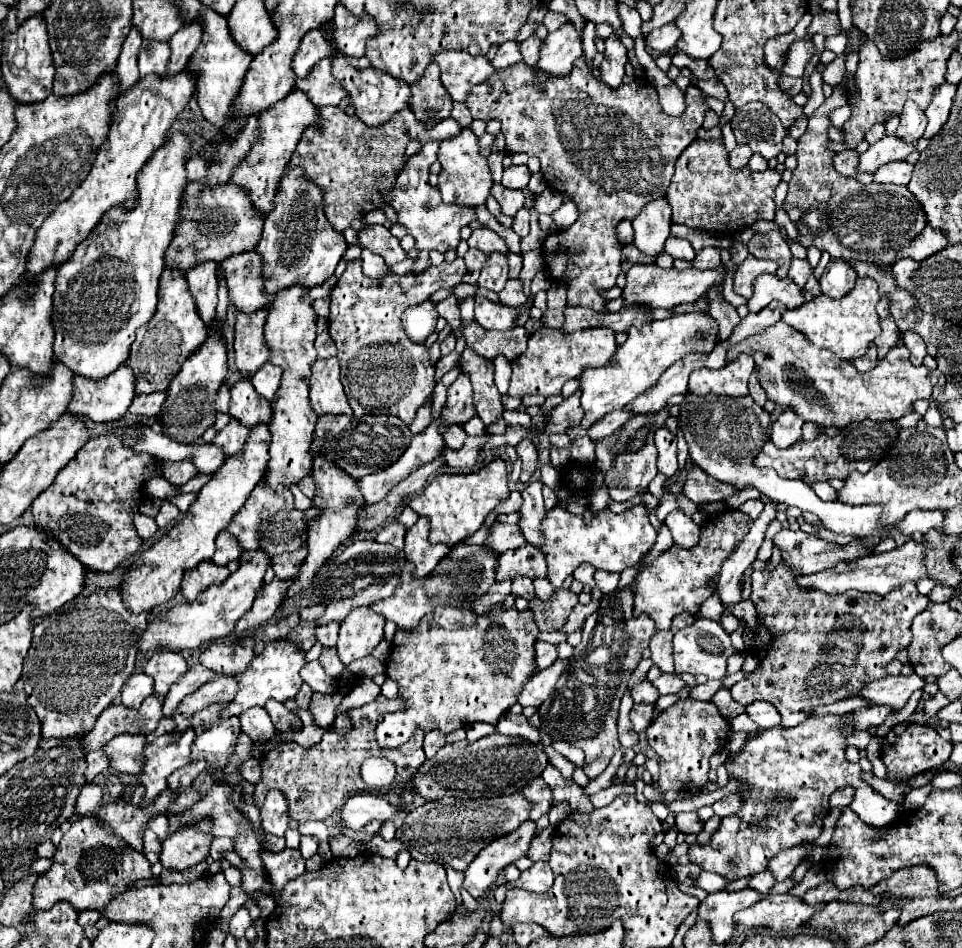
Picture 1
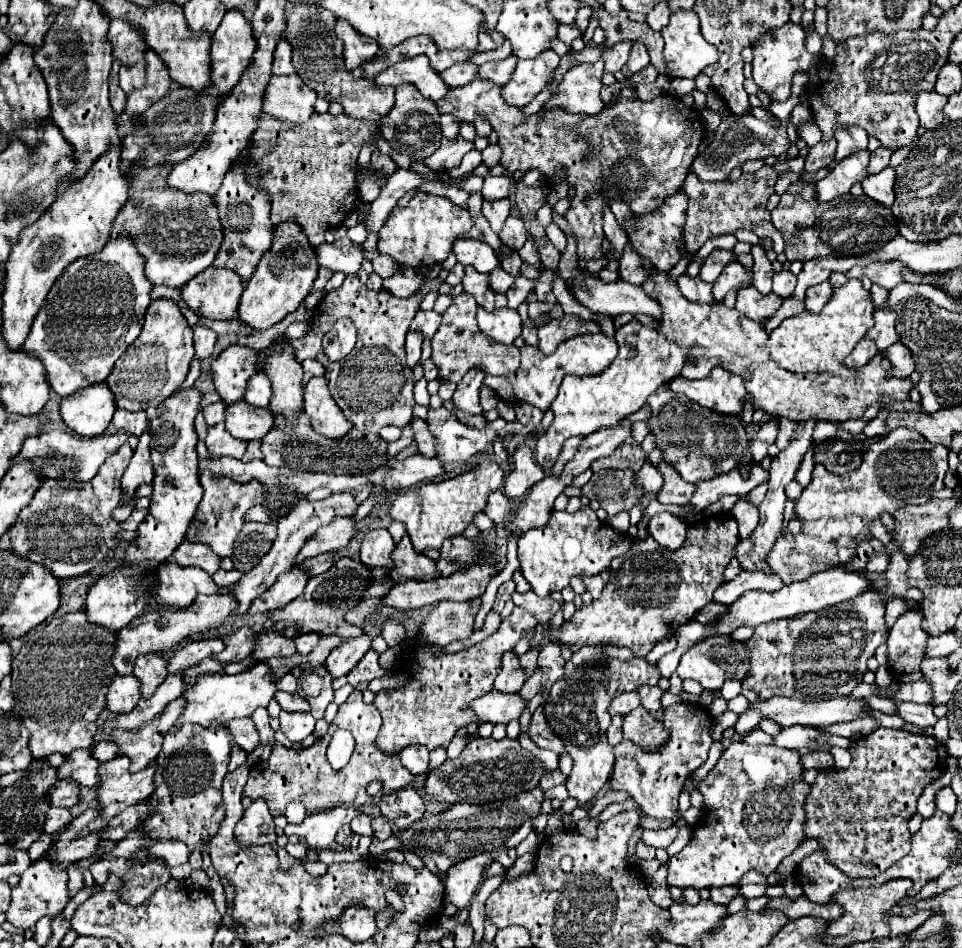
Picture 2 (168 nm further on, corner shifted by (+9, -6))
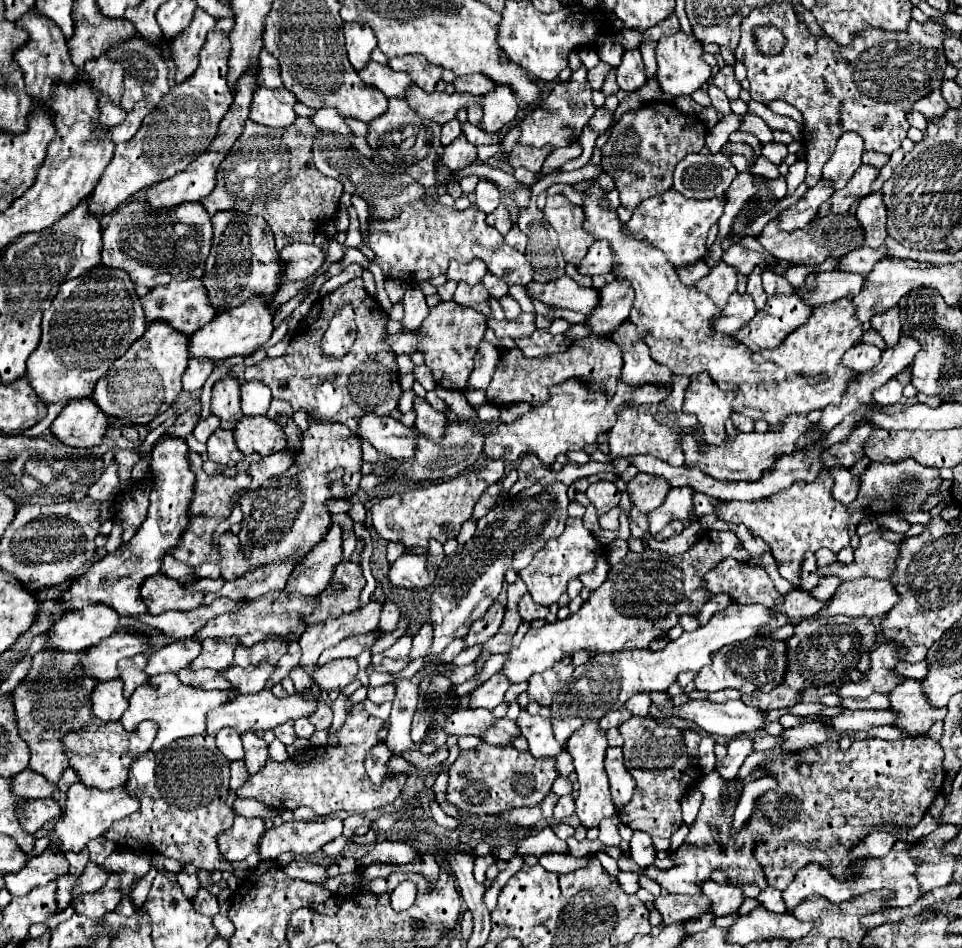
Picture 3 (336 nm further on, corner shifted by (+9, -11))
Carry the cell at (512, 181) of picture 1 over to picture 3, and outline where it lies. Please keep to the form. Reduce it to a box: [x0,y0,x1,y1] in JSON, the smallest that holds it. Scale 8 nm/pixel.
[476,179,500,213]

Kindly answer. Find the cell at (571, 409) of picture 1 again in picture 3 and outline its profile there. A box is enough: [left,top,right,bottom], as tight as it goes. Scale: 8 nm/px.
[414,397,448,443]

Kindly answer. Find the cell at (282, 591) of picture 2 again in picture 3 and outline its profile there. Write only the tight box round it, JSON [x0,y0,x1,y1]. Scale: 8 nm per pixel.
[284,525,342,595]

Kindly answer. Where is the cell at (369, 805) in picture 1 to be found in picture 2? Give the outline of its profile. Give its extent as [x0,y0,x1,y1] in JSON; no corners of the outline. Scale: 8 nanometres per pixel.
[284,806,362,850]

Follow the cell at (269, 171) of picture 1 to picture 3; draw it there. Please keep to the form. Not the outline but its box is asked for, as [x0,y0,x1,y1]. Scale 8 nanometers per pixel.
[202,211,280,313]

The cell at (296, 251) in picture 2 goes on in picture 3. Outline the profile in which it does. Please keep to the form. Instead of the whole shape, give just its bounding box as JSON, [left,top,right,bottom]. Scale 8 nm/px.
[190,295,276,361]

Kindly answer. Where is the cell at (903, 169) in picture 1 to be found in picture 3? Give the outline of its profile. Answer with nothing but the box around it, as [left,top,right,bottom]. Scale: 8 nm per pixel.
[856,191,886,247]

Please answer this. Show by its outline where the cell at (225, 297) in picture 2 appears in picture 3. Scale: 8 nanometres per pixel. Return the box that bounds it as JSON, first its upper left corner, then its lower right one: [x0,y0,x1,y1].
[142,279,216,335]

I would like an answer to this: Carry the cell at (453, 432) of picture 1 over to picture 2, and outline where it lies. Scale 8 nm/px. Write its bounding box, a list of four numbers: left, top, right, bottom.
[410,418,436,458]

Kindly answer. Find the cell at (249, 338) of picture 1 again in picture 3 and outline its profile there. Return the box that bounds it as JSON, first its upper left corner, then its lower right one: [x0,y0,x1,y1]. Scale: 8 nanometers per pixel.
[212,375,240,429]

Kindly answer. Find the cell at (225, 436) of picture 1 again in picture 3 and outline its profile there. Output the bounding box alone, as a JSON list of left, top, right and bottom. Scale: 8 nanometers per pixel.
[208,429,244,463]

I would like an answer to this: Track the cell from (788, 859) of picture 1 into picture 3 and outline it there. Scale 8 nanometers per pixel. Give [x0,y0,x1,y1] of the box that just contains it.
[704,883,744,917]

